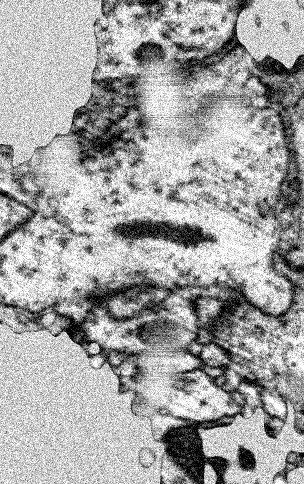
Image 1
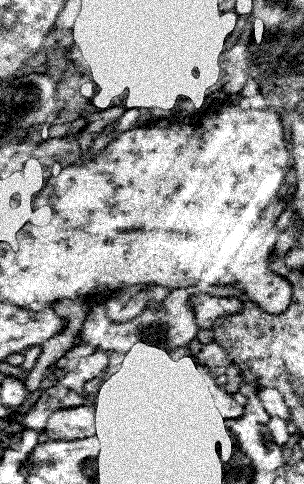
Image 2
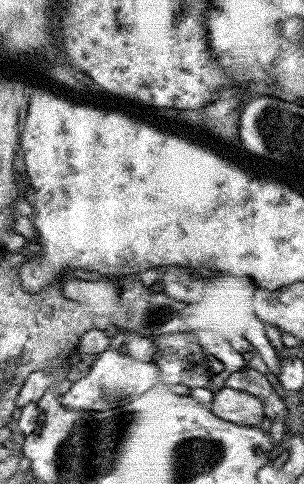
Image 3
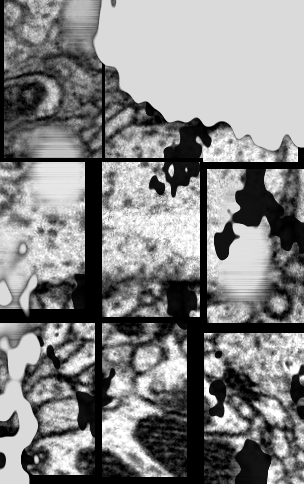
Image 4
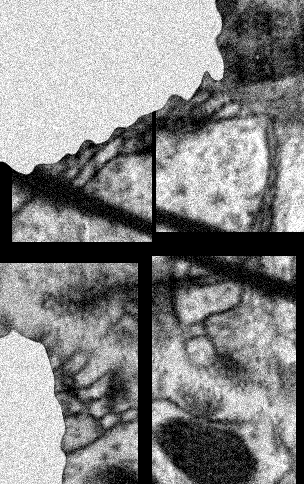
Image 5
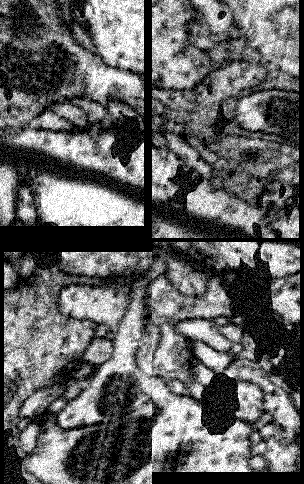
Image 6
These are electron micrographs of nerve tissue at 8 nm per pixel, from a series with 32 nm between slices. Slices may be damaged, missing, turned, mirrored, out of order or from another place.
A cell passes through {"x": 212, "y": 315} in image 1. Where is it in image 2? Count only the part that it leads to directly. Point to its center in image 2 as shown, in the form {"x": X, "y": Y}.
{"x": 206, "y": 309}

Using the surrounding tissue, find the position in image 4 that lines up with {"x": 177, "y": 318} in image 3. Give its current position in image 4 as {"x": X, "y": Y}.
{"x": 115, "y": 331}

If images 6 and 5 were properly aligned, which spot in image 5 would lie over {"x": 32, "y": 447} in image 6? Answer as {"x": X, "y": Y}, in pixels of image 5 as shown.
{"x": 285, "y": 443}

